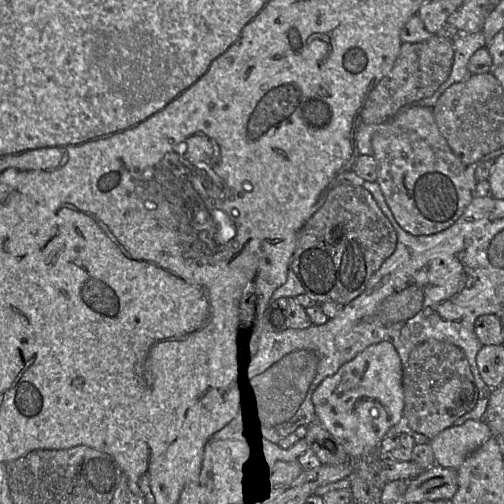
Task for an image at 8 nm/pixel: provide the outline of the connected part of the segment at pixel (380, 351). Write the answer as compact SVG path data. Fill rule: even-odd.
M381 341L368 346L334 375L326 377L314 391L312 401L317 422L341 444L349 458L375 456L388 430L403 417L402 363L394 345Z

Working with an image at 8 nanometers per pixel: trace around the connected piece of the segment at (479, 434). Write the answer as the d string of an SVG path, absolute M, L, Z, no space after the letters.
M467 420L461 425L451 426L429 440L436 465L457 470L466 457L492 437L492 431L484 420Z

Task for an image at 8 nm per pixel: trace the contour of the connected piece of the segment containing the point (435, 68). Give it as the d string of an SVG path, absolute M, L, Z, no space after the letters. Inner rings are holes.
M432 35L422 42L402 43L392 68L370 93L362 111L362 123L387 123L400 112L412 107L409 104L431 97L449 77L453 61L454 48L451 39Z

